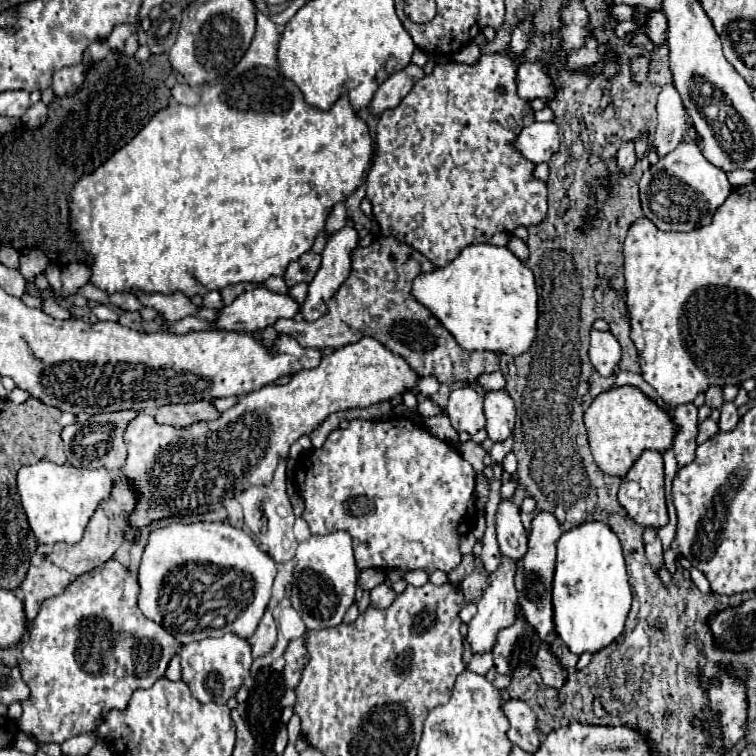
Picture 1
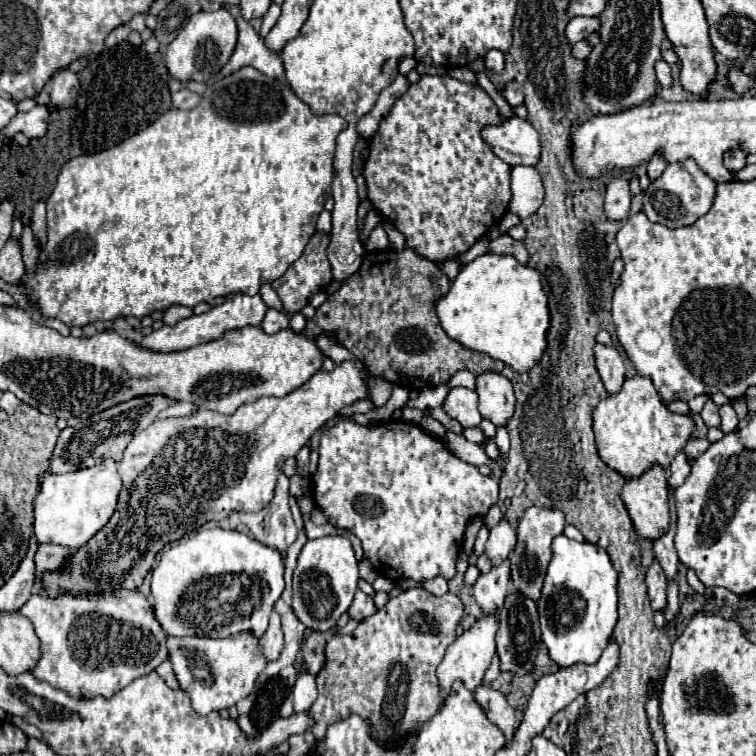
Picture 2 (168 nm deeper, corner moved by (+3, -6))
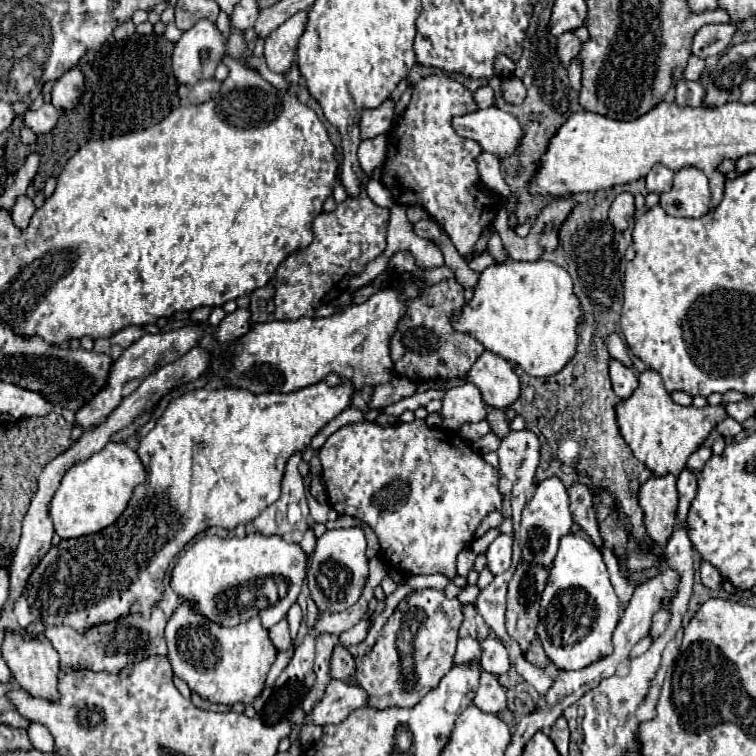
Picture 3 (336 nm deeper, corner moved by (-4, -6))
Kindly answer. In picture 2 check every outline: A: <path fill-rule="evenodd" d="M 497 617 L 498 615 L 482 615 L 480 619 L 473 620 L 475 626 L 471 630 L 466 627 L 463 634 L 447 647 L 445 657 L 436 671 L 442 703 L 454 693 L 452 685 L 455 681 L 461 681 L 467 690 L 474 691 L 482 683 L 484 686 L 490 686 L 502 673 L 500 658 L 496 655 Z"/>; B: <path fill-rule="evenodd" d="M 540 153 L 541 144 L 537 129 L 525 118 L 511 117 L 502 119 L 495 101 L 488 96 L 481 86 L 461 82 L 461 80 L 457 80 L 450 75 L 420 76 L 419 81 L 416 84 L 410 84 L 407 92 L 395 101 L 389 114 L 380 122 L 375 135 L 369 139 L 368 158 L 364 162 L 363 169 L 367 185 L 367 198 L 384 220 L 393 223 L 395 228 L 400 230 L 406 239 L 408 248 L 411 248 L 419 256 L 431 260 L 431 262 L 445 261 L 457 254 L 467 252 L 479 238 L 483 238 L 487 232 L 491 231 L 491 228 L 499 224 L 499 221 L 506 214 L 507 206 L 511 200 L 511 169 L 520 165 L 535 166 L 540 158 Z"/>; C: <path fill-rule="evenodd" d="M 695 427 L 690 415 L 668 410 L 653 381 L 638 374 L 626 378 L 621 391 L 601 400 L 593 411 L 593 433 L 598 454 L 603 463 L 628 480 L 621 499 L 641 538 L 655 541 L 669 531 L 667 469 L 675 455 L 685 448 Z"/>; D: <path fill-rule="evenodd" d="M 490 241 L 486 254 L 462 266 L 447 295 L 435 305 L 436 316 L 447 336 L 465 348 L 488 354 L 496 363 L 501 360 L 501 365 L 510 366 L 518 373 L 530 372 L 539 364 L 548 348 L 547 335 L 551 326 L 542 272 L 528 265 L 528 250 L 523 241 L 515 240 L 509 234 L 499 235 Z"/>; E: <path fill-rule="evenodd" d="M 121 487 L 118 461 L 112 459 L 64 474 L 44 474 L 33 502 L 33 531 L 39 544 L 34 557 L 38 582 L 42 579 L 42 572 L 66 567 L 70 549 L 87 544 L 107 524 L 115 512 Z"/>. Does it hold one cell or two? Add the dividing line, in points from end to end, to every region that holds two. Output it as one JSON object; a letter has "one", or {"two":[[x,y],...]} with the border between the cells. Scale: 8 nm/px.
{"A":{"two":[[496,655],[486,667],[482,682]]},"B":{"two":[[502,119],[496,124],[486,125],[481,130],[481,137],[490,149],[512,168]]},"C":{"two":[[666,470],[661,465],[653,465],[641,475],[632,477],[628,481]]},"D":{"two":[[487,253],[512,255],[520,263],[527,265]]},"E":{"two":[[39,545],[45,542],[52,542],[64,545],[69,549]]}}

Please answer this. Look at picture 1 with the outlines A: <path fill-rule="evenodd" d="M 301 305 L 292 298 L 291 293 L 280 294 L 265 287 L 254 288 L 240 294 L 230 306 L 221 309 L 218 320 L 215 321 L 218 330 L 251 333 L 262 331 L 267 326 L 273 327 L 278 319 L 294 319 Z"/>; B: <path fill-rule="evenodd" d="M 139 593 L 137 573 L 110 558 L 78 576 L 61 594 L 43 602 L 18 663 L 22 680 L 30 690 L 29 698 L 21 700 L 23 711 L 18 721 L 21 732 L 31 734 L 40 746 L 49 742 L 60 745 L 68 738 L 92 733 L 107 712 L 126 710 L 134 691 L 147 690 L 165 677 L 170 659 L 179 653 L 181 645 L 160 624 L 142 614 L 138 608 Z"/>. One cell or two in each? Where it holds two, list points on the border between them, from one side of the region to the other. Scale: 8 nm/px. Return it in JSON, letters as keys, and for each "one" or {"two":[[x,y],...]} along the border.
{"A":"one","B":"one"}

